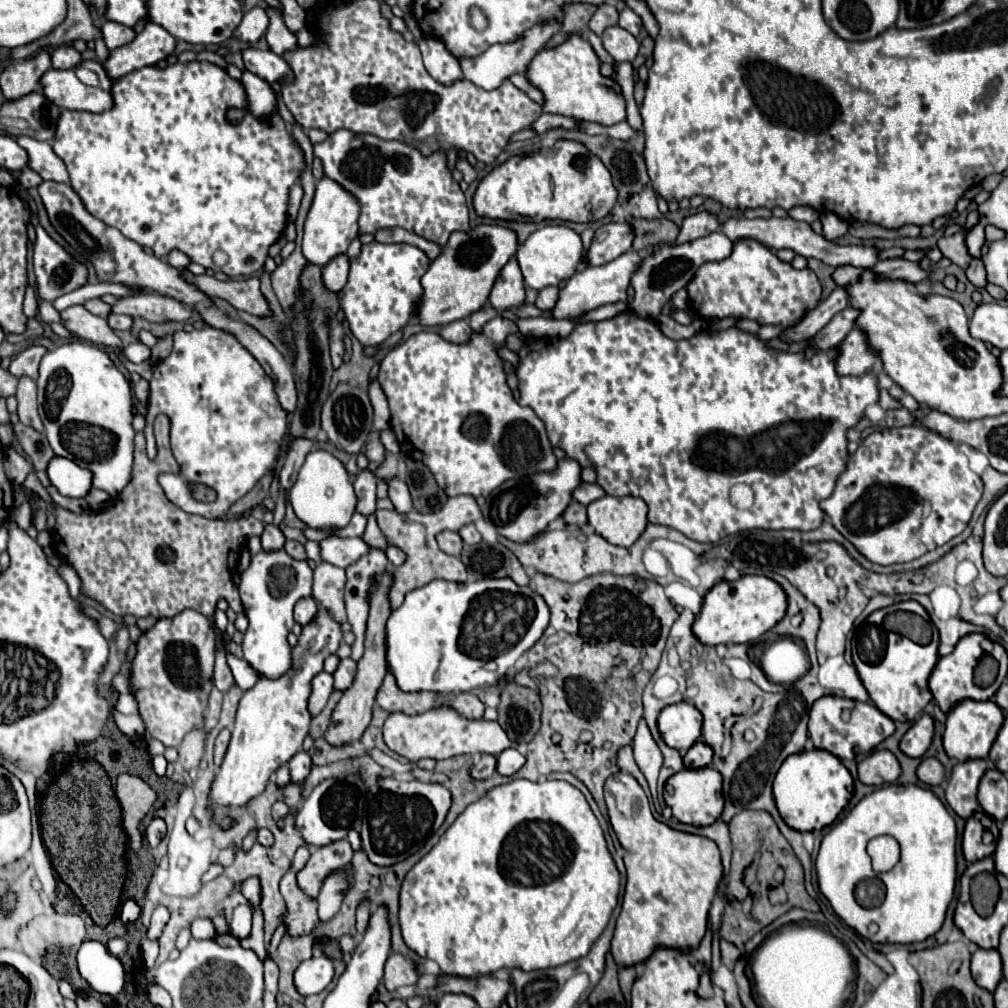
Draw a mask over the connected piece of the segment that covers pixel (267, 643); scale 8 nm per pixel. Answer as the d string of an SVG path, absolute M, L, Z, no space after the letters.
M285 549L279 551L259 551L247 571L241 573L239 593L245 607L245 615L249 619L249 629L245 631L245 639L241 643L245 661L261 675L269 675L269 679L277 679L289 669L291 663L291 647L287 643L287 633L293 627L293 605L301 597L311 595L313 585L313 569L307 561L297 561L287 555Z

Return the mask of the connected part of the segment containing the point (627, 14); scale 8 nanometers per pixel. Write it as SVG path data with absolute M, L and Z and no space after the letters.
M625 7L623 11L621 11L621 15L619 15L619 25L621 27L625 27L629 33L633 33L635 37L639 35L639 31L641 31L641 17L633 11L633 9L629 9L629 7Z

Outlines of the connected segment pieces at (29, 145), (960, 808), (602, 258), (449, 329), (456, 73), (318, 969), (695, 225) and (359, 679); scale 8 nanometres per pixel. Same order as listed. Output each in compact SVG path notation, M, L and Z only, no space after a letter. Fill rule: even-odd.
M17 137L17 143L25 147L25 151L29 153L29 167L37 171L43 179L69 183L65 163L55 155L51 143L29 139L29 137Z
M967 759L953 767L951 779L945 789L945 797L951 809L963 819L969 819L973 811L979 811L977 785L985 769L987 769L985 759Z
M607 223L595 231L591 249L587 253L589 265L603 265L617 259L633 245L633 227L623 223Z
M465 319L453 321L449 325L443 325L443 329L441 329L441 337L451 341L451 343L469 343L471 333L473 331L471 331L471 327L469 327L469 323Z
M421 35L419 49L423 55L423 65L433 79L441 83L453 83L453 79L463 79L457 57L445 47L441 39L433 35Z
M311 957L299 965L295 971L295 985L301 995L315 995L321 993L333 979L335 969L329 957Z
M703 211L703 213L691 215L683 221L681 233L675 239L675 243L671 243L671 245L681 245L681 243L687 243L687 241L695 241L699 237L705 237L705 235L717 231L717 227L719 227L719 219L711 213Z
M385 571L385 575L379 581L377 591L371 597L371 613L369 613L369 623L367 623L367 639L365 639L365 655L361 657L361 661L357 663L357 675L351 683L349 689L343 691L341 701L337 703L333 717L331 717L331 725L325 733L325 739L331 745L343 745L343 743L351 743L355 739L359 739L363 735L363 731L367 729L369 721L371 721L371 707L375 705L375 695L377 689L381 687L381 679L387 673L387 659L385 659L385 623L391 615L391 603L389 603L389 589L393 585L393 573ZM333 719L337 719L337 727L333 727Z

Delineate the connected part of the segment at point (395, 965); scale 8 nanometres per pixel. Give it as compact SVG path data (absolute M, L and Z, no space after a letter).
M391 955L385 963L385 987L389 991L395 991L403 985L411 985L417 983L419 973L417 973L417 965L403 957L403 955Z

